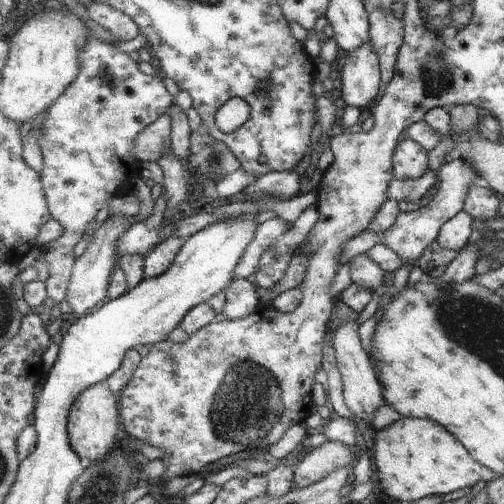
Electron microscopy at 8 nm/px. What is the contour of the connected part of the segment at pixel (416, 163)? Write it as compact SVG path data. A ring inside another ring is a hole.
M407 139L399 142L395 149L393 172L397 179L419 179L427 174L429 152L421 144Z

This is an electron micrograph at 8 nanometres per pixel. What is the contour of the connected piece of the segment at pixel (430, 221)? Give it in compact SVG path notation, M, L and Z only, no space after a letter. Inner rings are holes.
M455 157L451 163L442 164L438 173L441 179L438 193L433 196L433 199L427 205L414 212L400 212L398 222L385 233L377 235L367 230L358 238L350 241L344 247L342 266L354 257L365 254L374 241L394 251L400 257L402 264L408 264L411 267L418 266L418 261L425 250L438 240L441 228L464 210L464 198L467 197L470 187L472 185L484 185L473 168L470 168L470 165L467 165L467 162L464 162L462 158Z

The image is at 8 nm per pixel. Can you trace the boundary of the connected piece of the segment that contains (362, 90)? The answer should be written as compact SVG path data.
M369 40L348 54L341 73L341 89L337 93L343 106L371 106L381 90L382 67L379 54Z

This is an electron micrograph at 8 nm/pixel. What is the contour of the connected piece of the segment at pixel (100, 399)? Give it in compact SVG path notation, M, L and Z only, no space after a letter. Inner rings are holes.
M104 382L88 389L78 397L74 408L70 411L68 432L73 451L87 464L105 458L107 454L115 450L119 418L119 400L111 393L111 390L107 389L107 386L104 386Z

